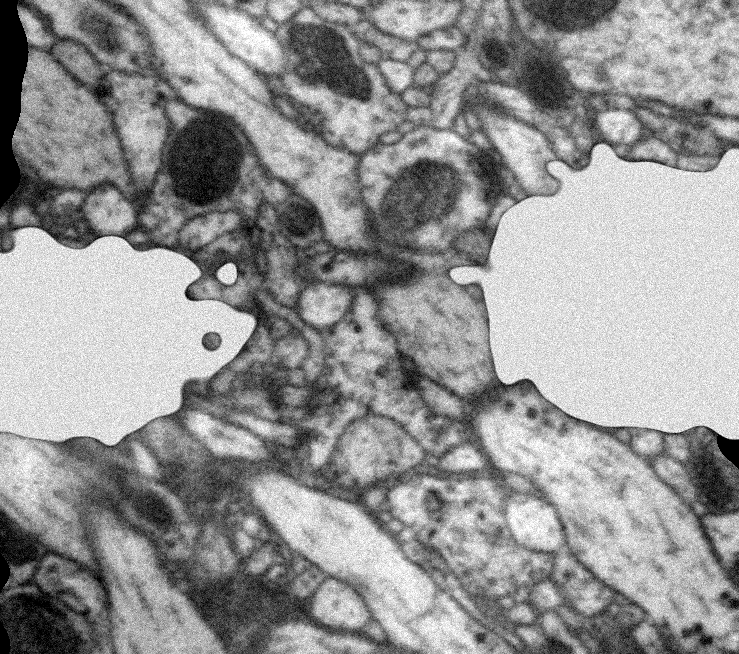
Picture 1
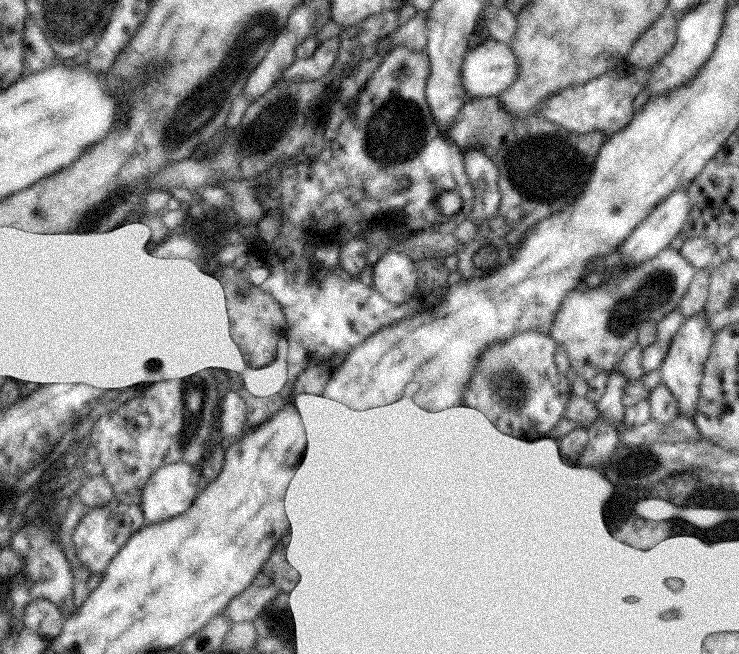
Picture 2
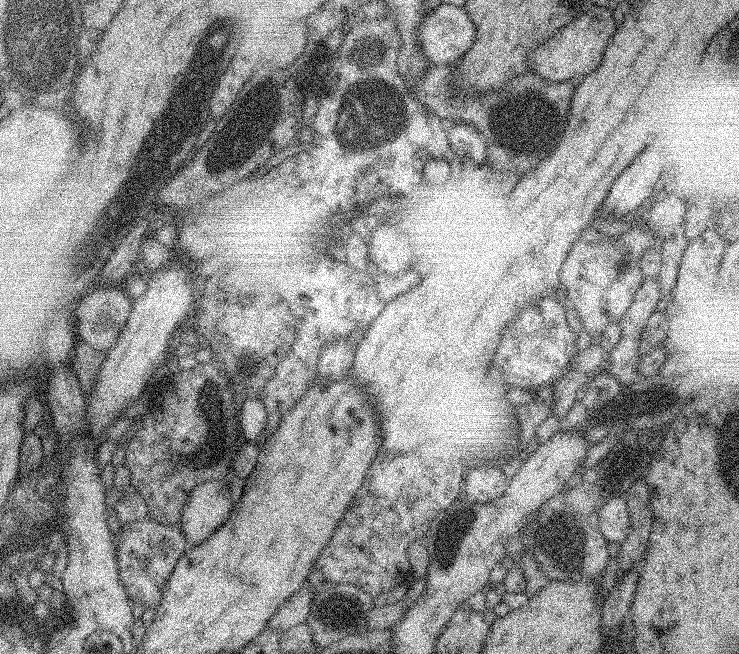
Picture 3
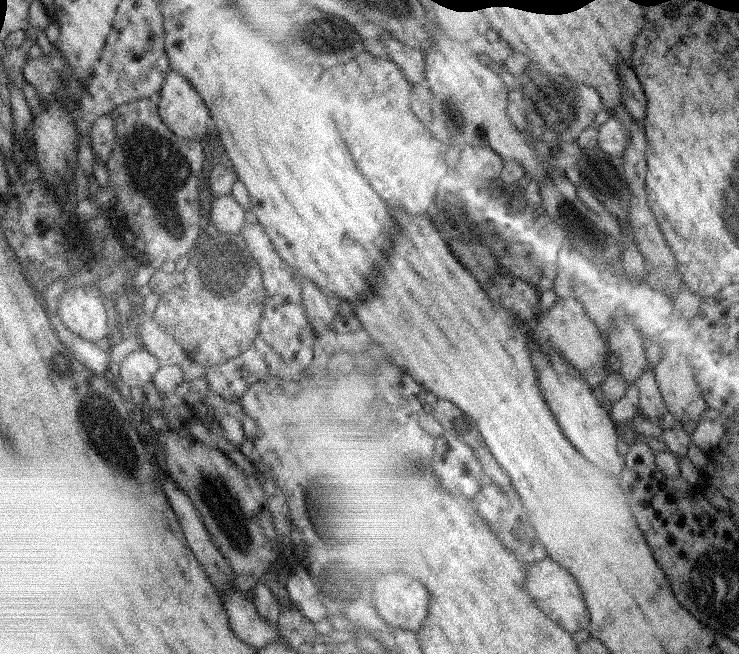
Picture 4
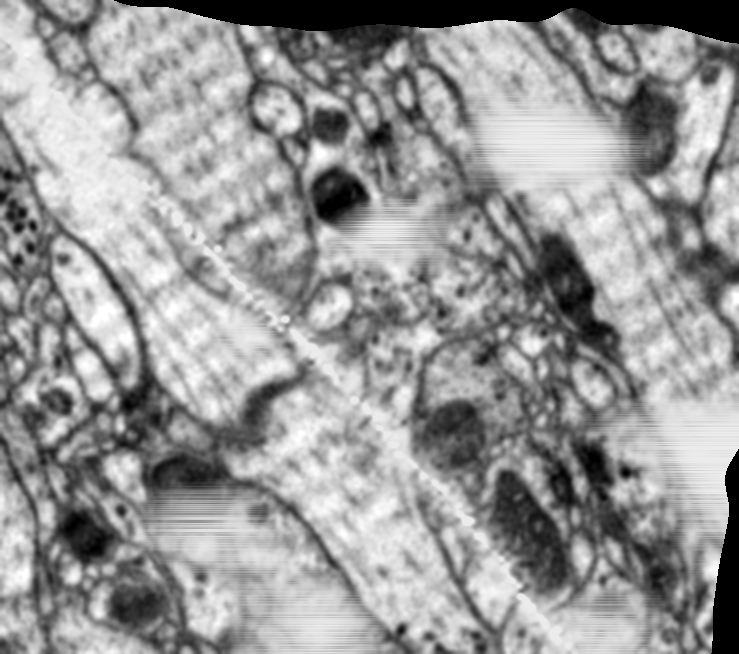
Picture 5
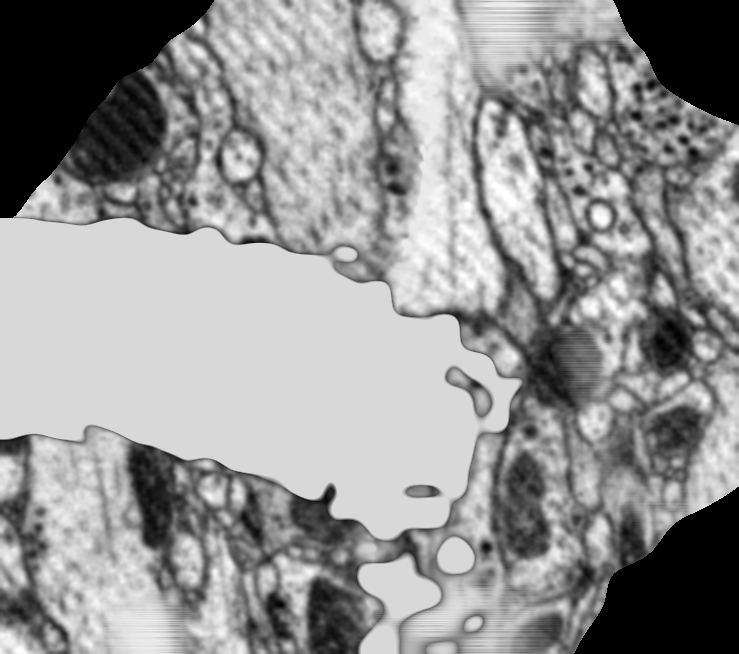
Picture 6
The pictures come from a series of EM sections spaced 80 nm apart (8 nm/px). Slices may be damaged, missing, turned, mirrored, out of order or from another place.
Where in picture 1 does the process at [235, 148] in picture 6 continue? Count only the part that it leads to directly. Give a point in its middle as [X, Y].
[109, 212]

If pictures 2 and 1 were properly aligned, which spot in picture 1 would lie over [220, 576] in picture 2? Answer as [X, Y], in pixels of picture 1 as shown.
[619, 476]

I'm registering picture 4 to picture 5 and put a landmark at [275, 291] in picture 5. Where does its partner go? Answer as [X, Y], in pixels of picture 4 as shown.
[395, 421]

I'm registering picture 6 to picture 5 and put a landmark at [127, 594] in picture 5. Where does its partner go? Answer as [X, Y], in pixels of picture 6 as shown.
[679, 406]

